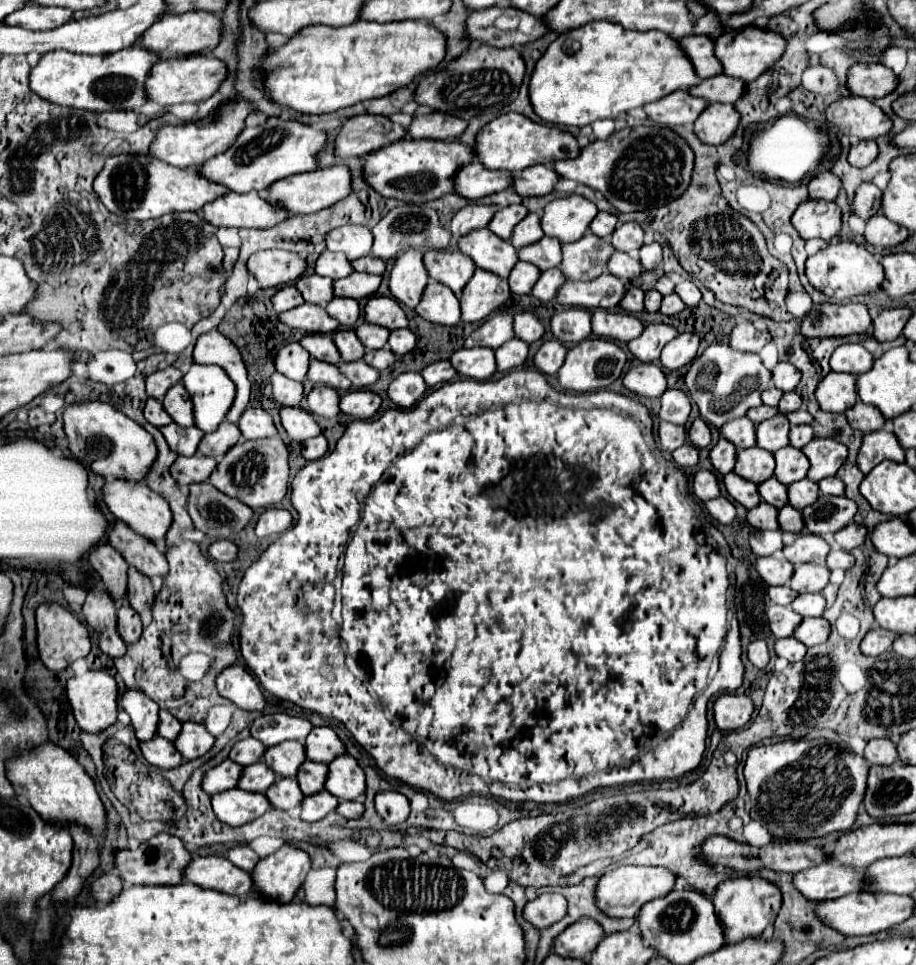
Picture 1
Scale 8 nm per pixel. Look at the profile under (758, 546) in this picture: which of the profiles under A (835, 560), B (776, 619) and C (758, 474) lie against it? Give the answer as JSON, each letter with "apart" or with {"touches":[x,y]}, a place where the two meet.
{"A":"apart","B":"apart","C":"apart"}

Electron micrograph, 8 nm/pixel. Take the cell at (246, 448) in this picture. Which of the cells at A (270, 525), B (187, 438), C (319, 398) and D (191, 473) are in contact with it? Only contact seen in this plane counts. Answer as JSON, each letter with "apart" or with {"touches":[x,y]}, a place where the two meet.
{"A":{"touches":[268,507]},"B":"apart","C":"apart","D":{"touches":[212,472]}}

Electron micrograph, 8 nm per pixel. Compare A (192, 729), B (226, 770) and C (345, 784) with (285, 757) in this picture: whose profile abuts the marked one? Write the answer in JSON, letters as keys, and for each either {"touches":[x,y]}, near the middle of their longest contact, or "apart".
{"A":"apart","B":"apart","C":"apart"}

